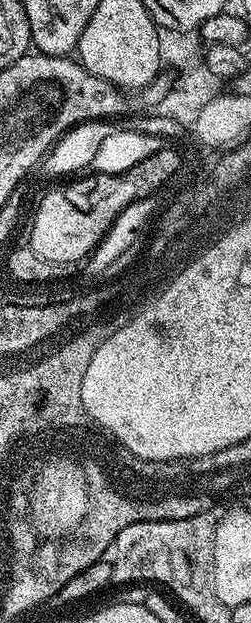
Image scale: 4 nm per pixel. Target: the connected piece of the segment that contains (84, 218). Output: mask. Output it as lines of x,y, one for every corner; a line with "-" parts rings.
125,183
125,185
119,185
115,193
105,197
99,203
99,207
95,207
93,185
91,185
91,205
77,207
67,197
67,185
57,185
54,191
49,191
42,197
41,204
38,205
37,212
33,215
33,228
30,229
29,239
27,239
28,246
41,257
84,260
96,252
98,243
108,233
120,212
133,204
131,195
133,195
133,187

